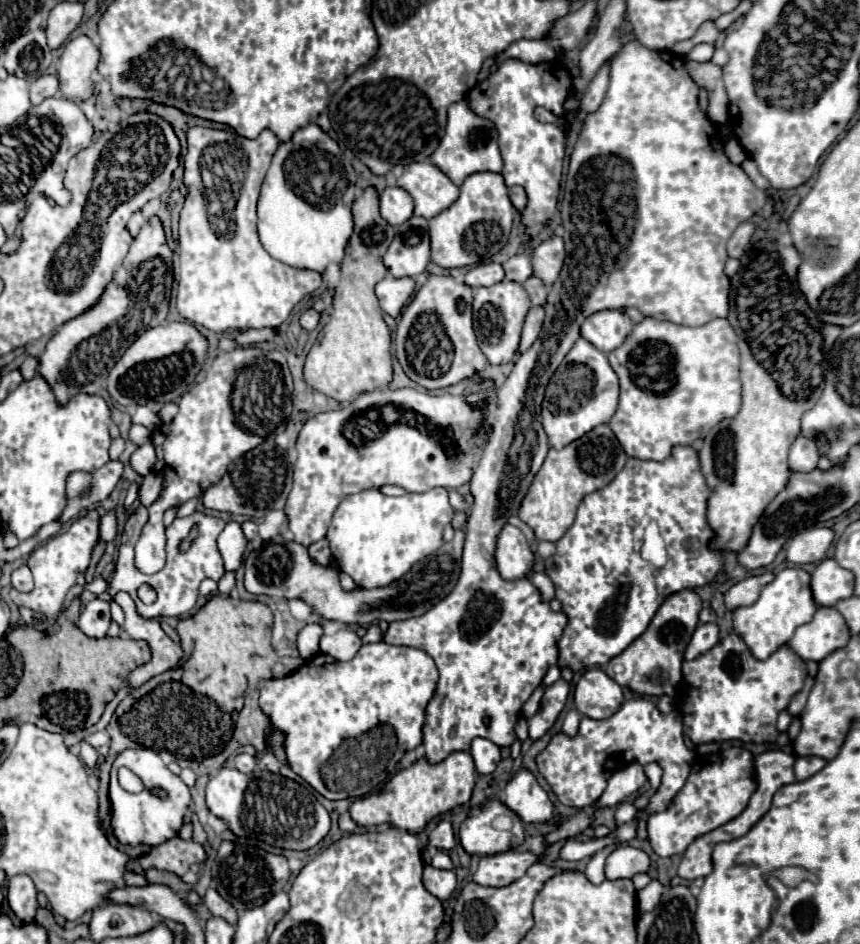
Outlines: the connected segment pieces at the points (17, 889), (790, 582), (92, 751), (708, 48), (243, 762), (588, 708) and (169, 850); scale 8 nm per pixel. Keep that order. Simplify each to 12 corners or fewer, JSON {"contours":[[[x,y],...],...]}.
{"contours":[[[15,875],[7,883],[7,905],[33,923],[37,889],[31,877]],[[783,569],[733,629],[767,659],[815,615],[811,575]],[[81,742],[81,760],[92,770],[97,766],[97,749]],[[697,45],[689,57],[705,63],[711,59],[713,45]],[[249,753],[235,757],[235,769],[253,773],[257,761]],[[587,669],[575,685],[581,715],[607,719],[623,691],[603,669]],[[179,835],[139,857],[143,869],[185,875],[205,861],[203,845]]]}

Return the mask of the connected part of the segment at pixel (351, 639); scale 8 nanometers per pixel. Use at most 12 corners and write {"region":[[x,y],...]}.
{"region":[[353,631],[321,637],[321,653],[349,661],[361,647]]}

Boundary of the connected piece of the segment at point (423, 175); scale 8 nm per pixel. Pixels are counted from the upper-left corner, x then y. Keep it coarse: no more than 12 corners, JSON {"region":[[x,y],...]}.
{"region":[[427,161],[407,165],[397,185],[425,219],[451,207],[459,187]]}

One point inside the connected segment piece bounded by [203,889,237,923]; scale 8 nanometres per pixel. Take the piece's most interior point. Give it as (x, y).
(213, 901)

